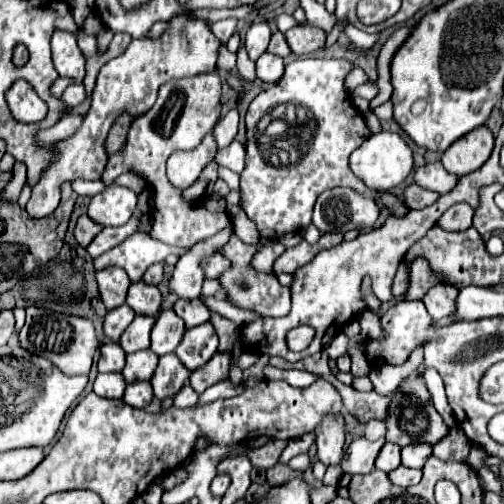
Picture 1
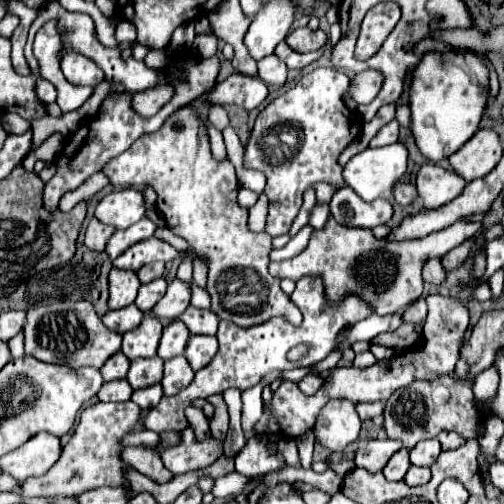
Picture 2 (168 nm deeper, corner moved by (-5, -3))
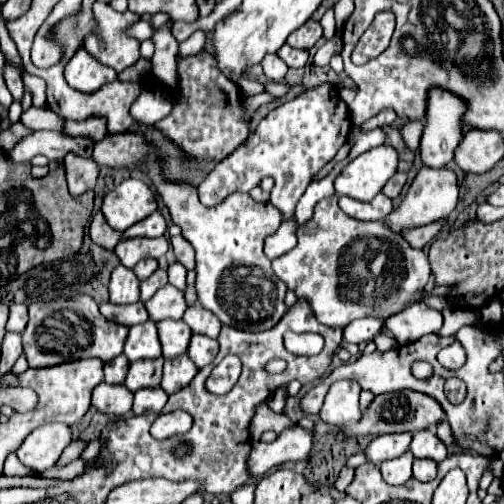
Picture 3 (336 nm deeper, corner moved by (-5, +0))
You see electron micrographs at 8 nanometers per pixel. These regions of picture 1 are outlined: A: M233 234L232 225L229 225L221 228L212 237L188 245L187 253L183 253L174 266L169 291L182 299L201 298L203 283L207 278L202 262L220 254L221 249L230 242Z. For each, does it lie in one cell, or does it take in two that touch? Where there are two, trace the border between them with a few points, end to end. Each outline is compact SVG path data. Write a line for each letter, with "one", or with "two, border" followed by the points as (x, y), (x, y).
A: one

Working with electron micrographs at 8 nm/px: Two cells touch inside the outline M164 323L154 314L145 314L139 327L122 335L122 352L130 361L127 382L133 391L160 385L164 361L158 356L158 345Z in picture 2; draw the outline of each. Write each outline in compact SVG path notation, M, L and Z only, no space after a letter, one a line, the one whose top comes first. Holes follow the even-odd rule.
M145 314L139 327L122 335L122 352L129 361L136 358L153 358L158 355L158 345L164 323L154 314Z
M158 355L153 358L136 358L130 361L126 379L133 391L147 389L149 386L160 385L163 372L164 361Z

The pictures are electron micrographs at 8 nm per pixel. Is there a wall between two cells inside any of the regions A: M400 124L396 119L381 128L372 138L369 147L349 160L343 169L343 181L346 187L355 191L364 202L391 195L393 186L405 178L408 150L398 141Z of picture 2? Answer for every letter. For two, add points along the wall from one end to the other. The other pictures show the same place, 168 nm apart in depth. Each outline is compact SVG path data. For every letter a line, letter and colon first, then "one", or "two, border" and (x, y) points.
A: two, border (398, 141), (382, 146), (369, 147)

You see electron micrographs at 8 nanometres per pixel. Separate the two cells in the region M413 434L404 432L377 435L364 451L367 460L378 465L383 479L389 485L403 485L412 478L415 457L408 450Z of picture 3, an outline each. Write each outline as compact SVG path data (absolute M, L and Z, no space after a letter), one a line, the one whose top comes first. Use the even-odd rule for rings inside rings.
M392 433L373 437L364 451L364 455L370 463L380 465L389 459L401 457L409 450L414 433Z
M407 450L401 457L389 459L384 463L380 463L378 467L385 482L389 485L398 486L412 478L412 463L414 460L413 453Z

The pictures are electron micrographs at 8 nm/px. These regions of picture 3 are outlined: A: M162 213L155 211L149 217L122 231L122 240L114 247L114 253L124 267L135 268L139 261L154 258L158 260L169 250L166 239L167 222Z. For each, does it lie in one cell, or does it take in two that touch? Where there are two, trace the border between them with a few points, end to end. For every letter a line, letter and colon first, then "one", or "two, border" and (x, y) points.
A: two, border (163, 236), (134, 236), (122, 240)

